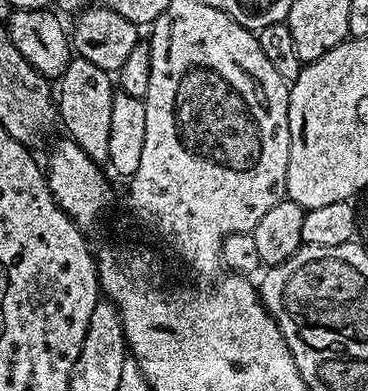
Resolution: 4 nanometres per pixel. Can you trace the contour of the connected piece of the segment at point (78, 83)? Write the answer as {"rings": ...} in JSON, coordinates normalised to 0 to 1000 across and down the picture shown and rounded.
{"rings":[[[198,146],[160,194],[163,212],[166,225],[149,233],[149,271],[163,322],[177,322],[174,343],[201,355],[215,381],[226,381],[261,417],[283,419],[296,402],[291,358],[302,350],[302,269],[313,240],[299,184],[269,176],[269,166],[247,166],[247,156]]]}

